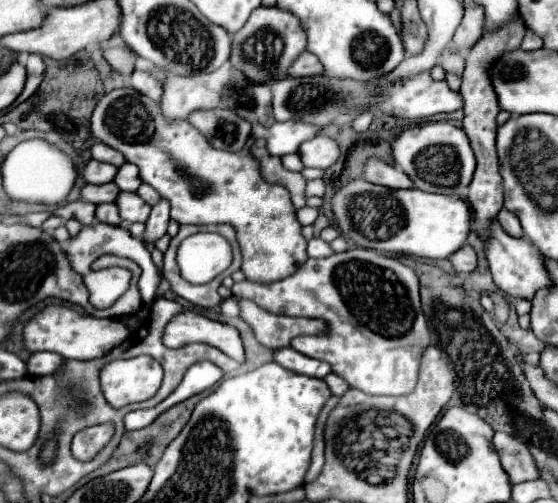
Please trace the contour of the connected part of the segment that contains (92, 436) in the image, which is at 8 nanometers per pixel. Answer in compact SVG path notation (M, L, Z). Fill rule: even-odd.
M112 424L92 426L86 432L80 432L80 434L74 436L72 454L78 460L90 460L98 450L104 448L104 444L108 444L112 434L114 434L114 426Z

